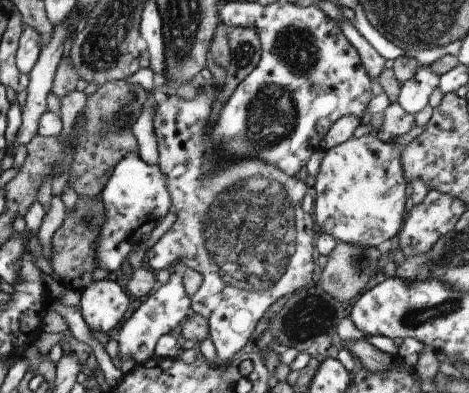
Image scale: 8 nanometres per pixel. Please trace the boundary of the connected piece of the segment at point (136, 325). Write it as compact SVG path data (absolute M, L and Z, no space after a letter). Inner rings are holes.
M178 260L177 270L173 272L166 284L153 292L145 302L141 303L137 312L123 324L119 333L119 340L110 351L114 362L131 359L137 363L147 362L155 355L155 346L164 334L171 334L177 326L184 324L189 317L189 308L192 309L192 297L187 294L183 286L183 260Z

